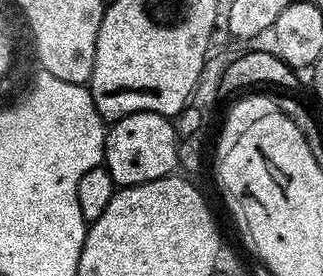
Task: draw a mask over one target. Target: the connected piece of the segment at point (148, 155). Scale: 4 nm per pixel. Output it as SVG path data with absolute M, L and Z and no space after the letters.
M136 112L117 119L106 132L104 165L115 187L139 186L171 177L178 166L179 131L169 117L156 112Z

